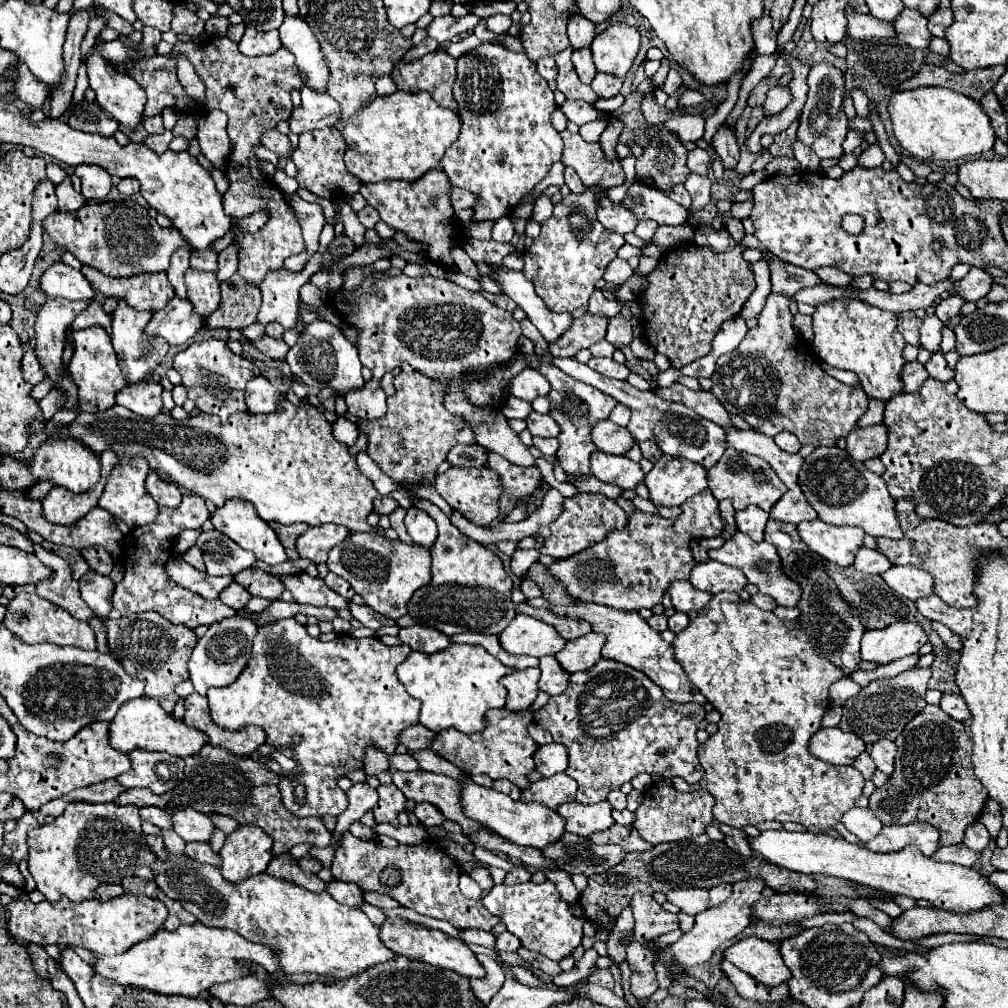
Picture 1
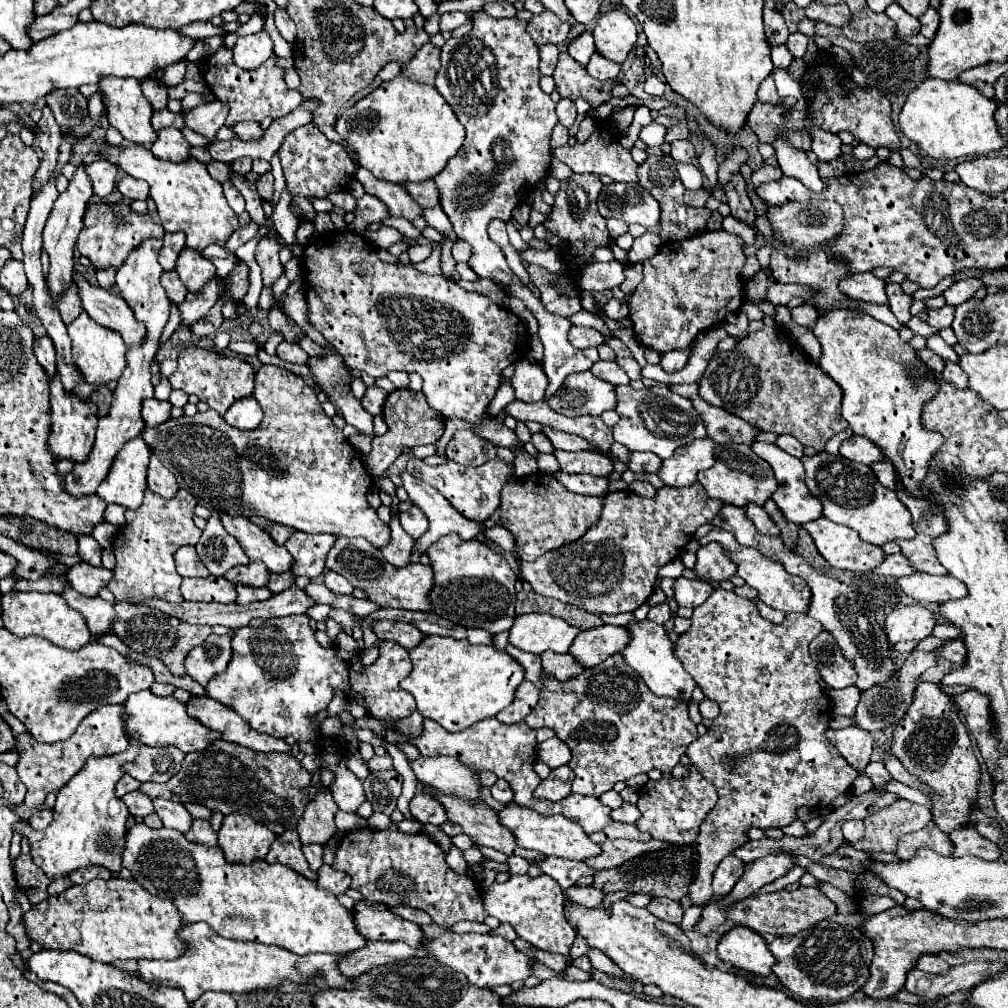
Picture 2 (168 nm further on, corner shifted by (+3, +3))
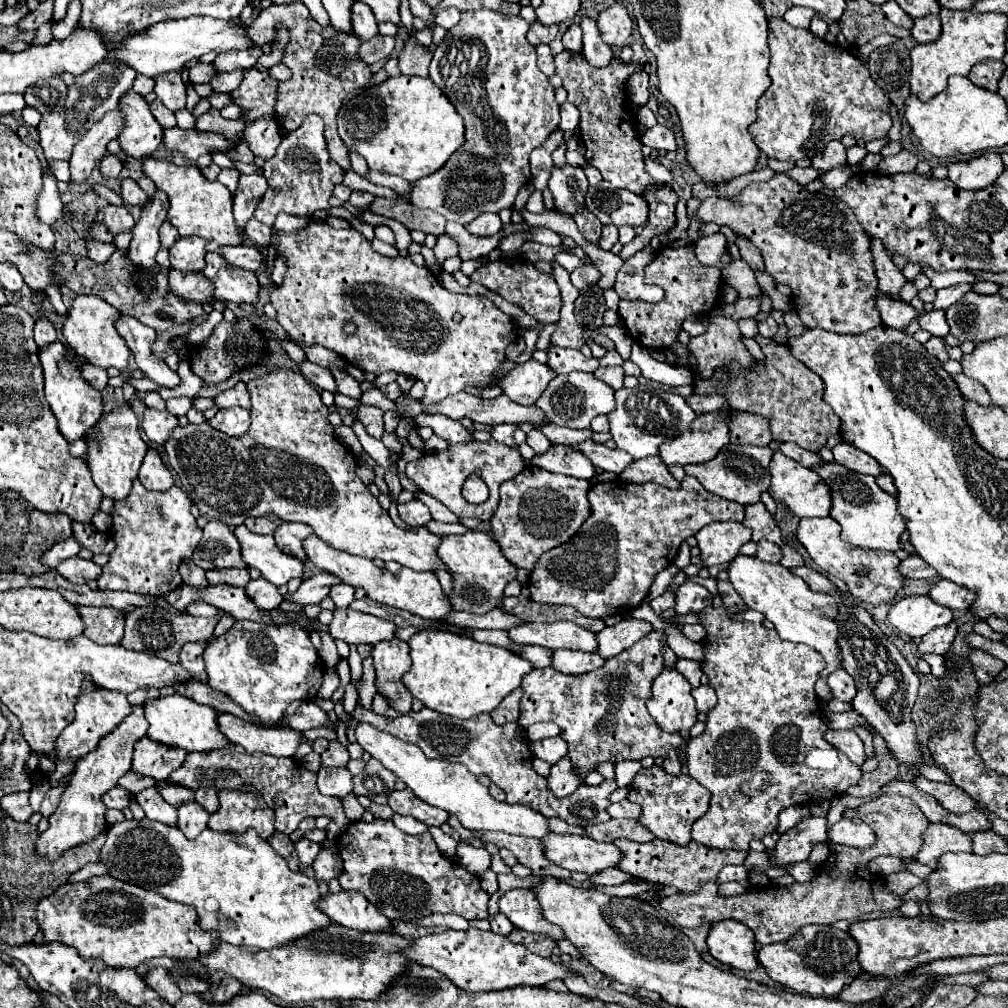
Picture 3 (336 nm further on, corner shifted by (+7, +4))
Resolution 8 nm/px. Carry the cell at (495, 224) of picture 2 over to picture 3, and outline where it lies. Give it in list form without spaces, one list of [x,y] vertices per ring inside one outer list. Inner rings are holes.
[[[482,213],[480,217],[476,217],[468,227],[466,227],[472,235],[496,235],[502,229],[502,221],[496,213]]]

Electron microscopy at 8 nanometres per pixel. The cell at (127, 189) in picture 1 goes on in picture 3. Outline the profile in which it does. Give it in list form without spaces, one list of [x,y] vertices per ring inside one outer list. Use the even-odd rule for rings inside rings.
[[[128,177],[120,181],[120,195],[130,205],[144,205],[148,201],[146,193],[142,191],[142,187],[134,179],[128,179]]]

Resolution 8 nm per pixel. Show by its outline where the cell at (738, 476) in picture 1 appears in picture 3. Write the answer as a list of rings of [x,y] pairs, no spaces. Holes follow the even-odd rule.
[[[730,443],[724,449],[720,449],[720,453],[712,461],[700,465],[684,465],[684,471],[686,475],[696,477],[706,491],[736,501],[740,505],[748,505],[748,503],[758,503],[762,491],[768,491],[770,487],[770,469],[768,469],[770,457],[772,457],[772,449],[768,447]]]

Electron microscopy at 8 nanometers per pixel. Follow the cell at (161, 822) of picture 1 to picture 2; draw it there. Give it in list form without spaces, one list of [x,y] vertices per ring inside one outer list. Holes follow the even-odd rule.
[[[138,790],[124,794],[120,800],[128,806],[128,812],[130,812],[134,818],[142,818],[142,816],[154,812],[154,810],[152,810],[152,800],[150,800],[146,794],[138,792]]]

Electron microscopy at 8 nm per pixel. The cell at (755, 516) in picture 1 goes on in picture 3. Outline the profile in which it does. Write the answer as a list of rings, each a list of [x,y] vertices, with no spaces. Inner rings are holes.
[[[754,503],[754,505],[746,507],[746,517],[744,517],[742,525],[752,529],[752,541],[766,539],[776,545],[782,545],[780,529],[778,529],[774,517],[766,511],[766,507],[762,503]]]

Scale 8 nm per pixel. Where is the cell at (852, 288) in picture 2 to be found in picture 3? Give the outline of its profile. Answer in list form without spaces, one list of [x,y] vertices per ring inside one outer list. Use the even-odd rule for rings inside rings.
[[[880,297],[880,301],[876,301],[876,307],[880,309],[882,321],[892,329],[906,327],[910,323],[910,319],[914,319],[918,315],[912,305],[908,305],[904,301],[888,299],[888,297]]]

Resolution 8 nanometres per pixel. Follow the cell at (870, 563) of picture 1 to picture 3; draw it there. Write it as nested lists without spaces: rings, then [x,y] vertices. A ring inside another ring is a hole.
[[[910,555],[908,559],[900,561],[898,569],[900,569],[900,575],[906,579],[934,579],[934,577],[938,577],[936,569],[928,567],[926,561],[922,561],[918,555],[914,555],[914,557]]]

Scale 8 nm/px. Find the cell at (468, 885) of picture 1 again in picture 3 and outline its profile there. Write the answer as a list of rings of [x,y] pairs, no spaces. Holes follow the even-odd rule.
[[[430,827],[430,833],[432,833],[432,837],[434,837],[438,849],[444,853],[444,857],[454,859],[454,853],[456,853],[456,845],[458,845],[458,841],[454,841],[454,839],[448,837],[446,833],[442,833],[440,827]]]

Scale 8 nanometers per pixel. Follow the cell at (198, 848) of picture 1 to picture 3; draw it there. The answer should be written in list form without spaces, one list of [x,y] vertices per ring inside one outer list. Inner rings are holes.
[[[188,801],[178,807],[178,825],[176,827],[188,839],[194,839],[202,833],[204,827],[208,827],[208,817],[210,815],[196,801]]]

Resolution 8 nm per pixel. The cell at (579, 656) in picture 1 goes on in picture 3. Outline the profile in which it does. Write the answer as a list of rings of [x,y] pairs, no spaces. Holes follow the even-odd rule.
[[[634,617],[622,619],[620,623],[596,633],[596,641],[598,641],[596,653],[606,659],[614,657],[624,649],[628,649],[630,645],[634,645],[636,641],[640,641],[642,637],[646,637],[650,631],[652,631],[652,625],[648,621],[634,619]]]

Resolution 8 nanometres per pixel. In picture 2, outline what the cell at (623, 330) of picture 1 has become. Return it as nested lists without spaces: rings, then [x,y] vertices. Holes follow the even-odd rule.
[[[612,298],[606,306],[606,316],[612,318],[612,320],[620,320],[620,318],[626,318],[628,316],[628,306],[624,300],[618,300],[618,298]]]

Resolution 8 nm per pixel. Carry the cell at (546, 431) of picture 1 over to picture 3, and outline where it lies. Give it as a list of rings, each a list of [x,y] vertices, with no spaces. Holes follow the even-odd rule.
[[[590,439],[572,445],[572,449],[582,451],[594,463],[594,467],[616,473],[616,475],[620,475],[632,463],[632,457],[628,457],[628,453],[624,453],[620,449],[608,449],[606,445],[600,445]]]

